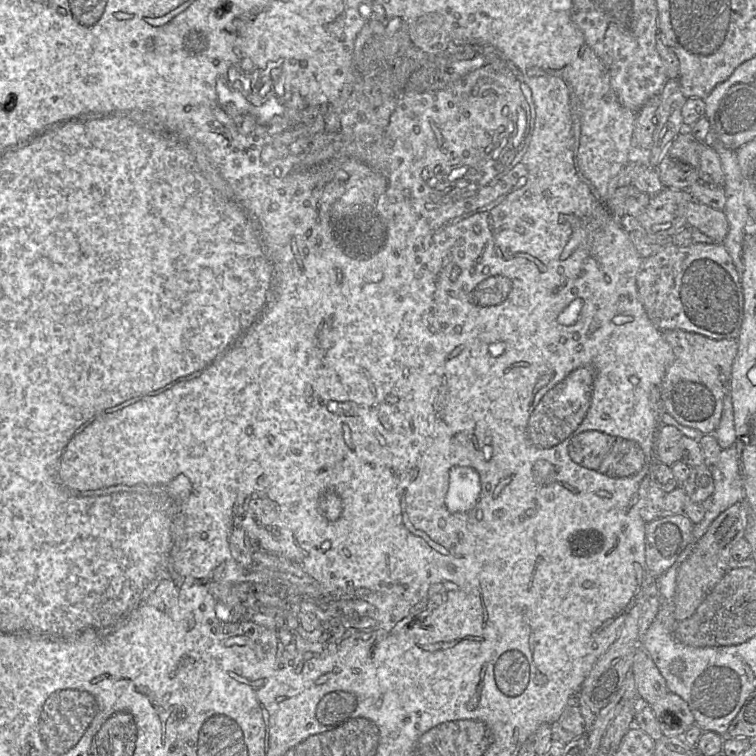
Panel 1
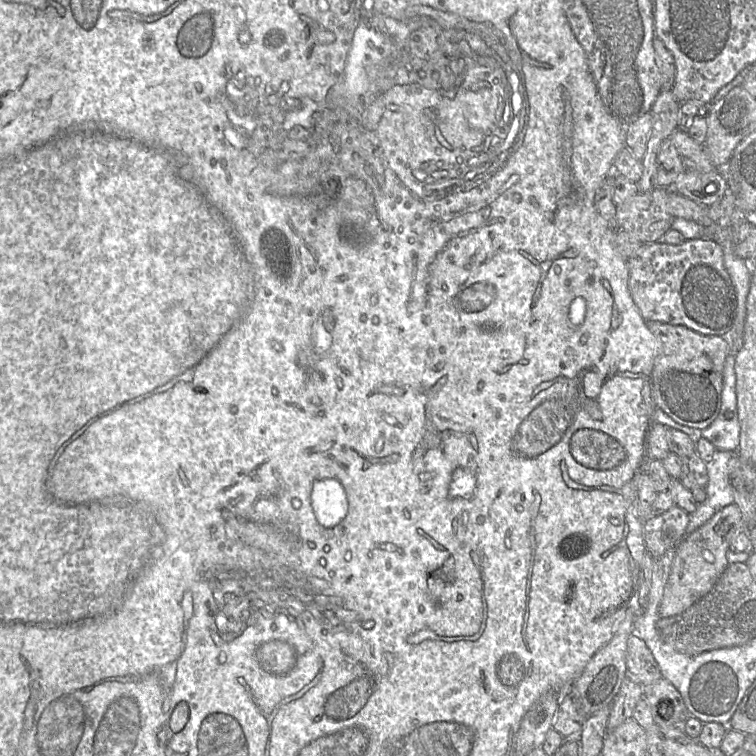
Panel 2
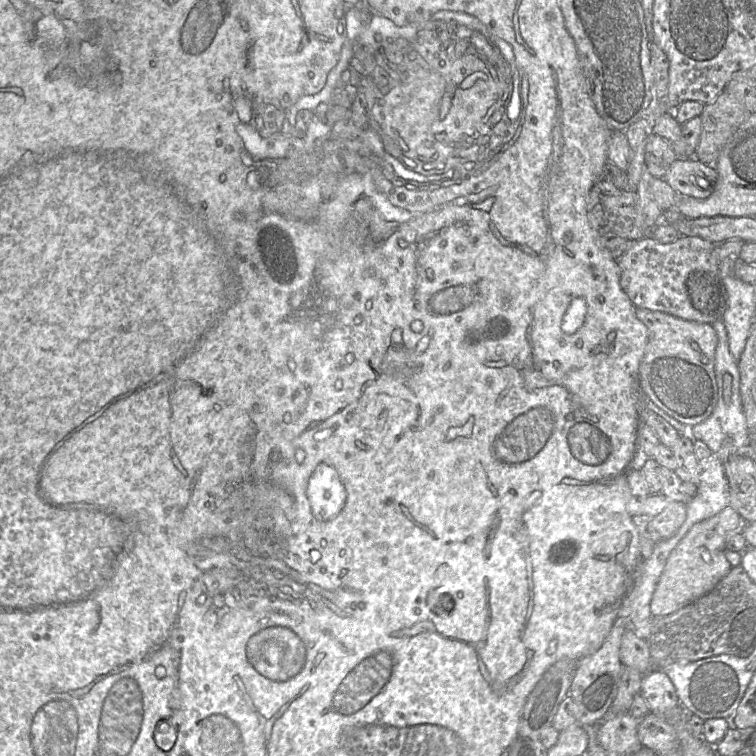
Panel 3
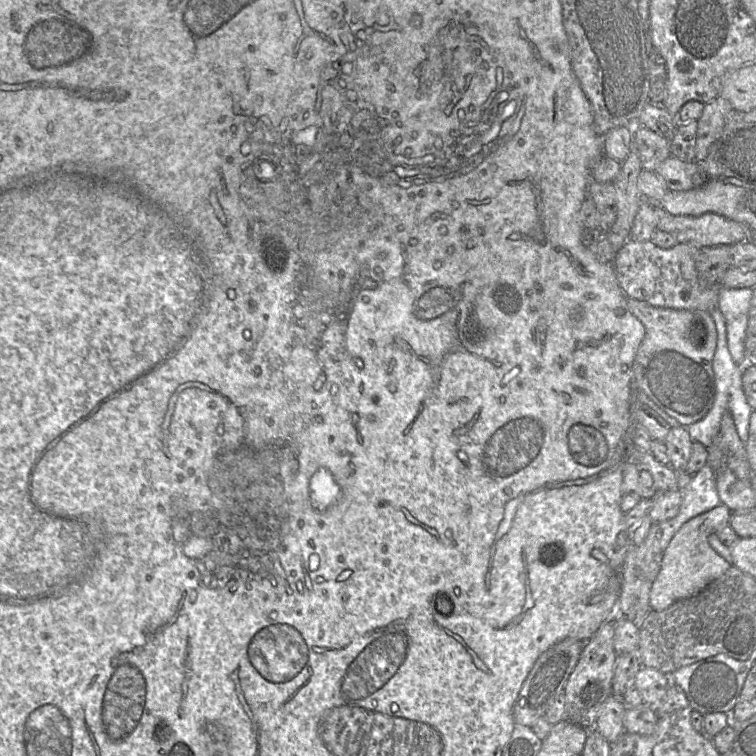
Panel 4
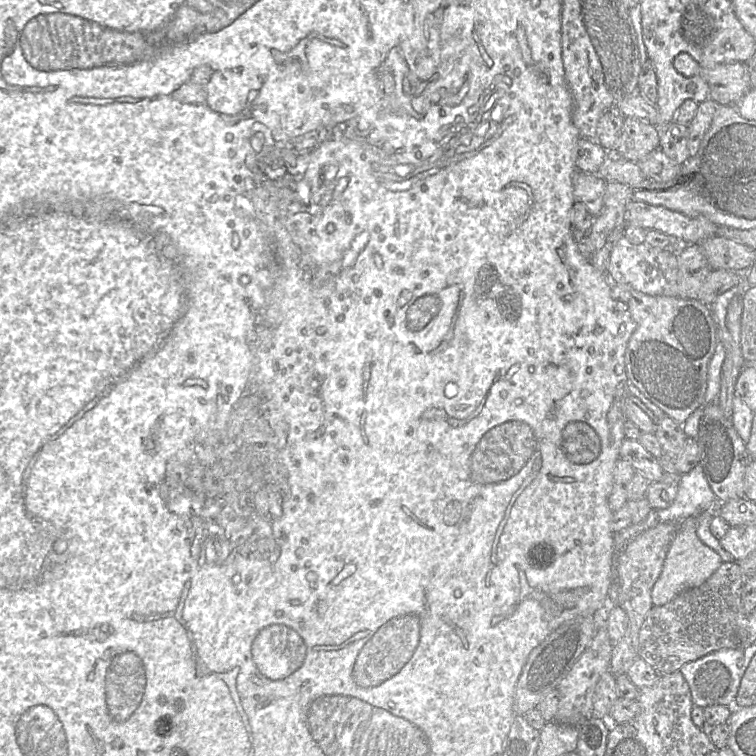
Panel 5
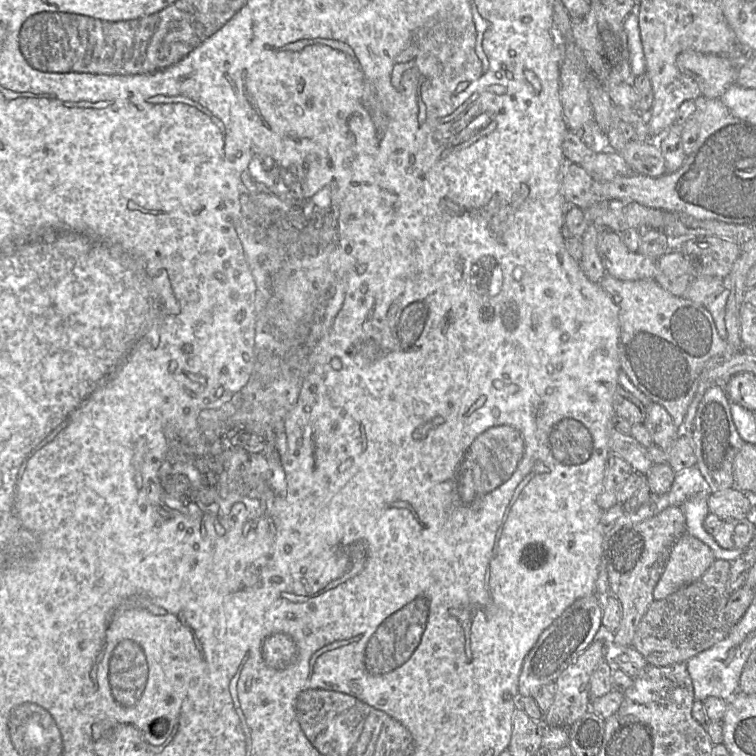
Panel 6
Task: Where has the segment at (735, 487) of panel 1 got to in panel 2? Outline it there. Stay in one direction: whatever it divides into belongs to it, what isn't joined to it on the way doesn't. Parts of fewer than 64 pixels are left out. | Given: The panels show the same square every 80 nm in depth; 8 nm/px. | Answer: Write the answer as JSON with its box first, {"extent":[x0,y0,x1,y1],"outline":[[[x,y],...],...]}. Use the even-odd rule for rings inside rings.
{"extent":[684,451,738,536],"outline":[[[716,451],[712,459],[707,462],[708,483],[705,487],[706,499],[697,509],[688,514],[689,522],[684,536],[690,535],[697,528],[705,524],[717,512],[734,503],[734,495],[729,475],[738,460],[737,451]]]}

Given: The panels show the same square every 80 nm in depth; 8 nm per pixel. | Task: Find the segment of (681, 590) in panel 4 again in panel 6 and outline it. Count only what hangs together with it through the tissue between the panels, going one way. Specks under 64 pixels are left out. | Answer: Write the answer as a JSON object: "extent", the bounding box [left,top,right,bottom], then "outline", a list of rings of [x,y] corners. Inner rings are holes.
{"extent":[653,533,714,600],"outline":[[[688,533],[683,534],[670,552],[653,590],[653,599],[662,600],[699,579],[714,561],[714,554],[706,544]]]}

